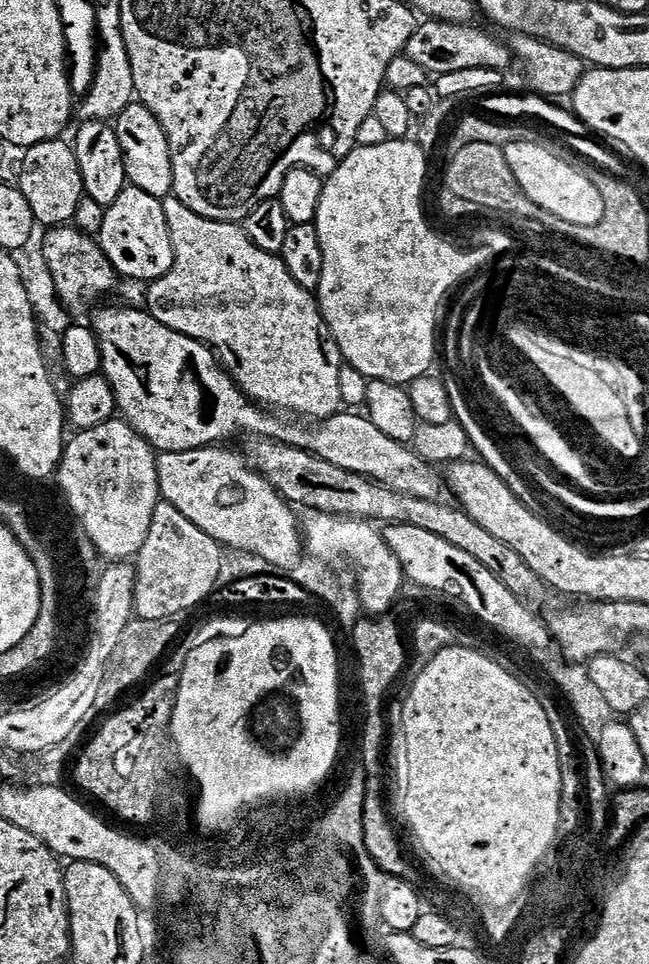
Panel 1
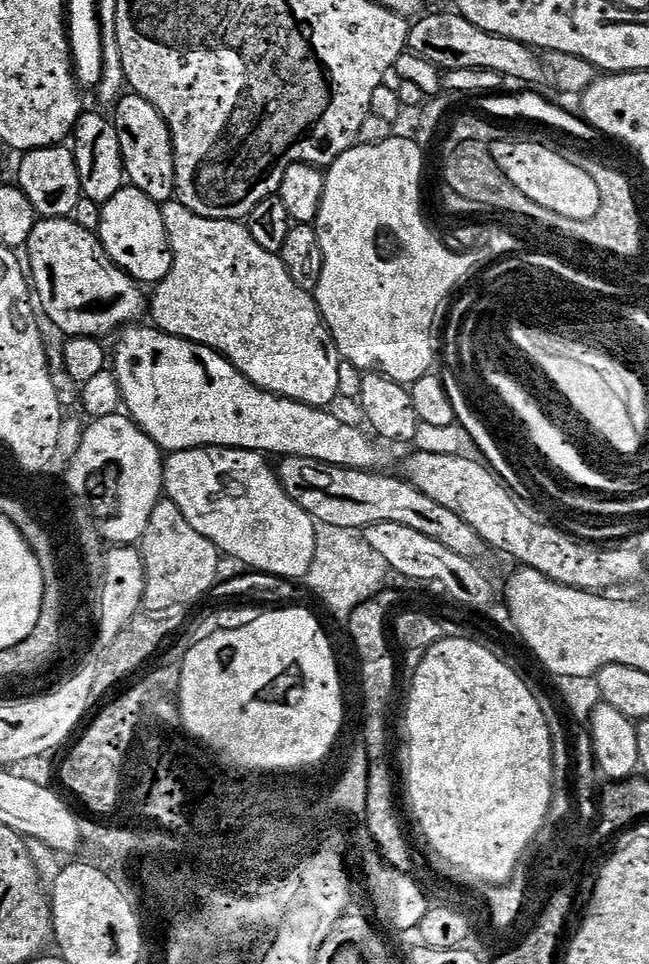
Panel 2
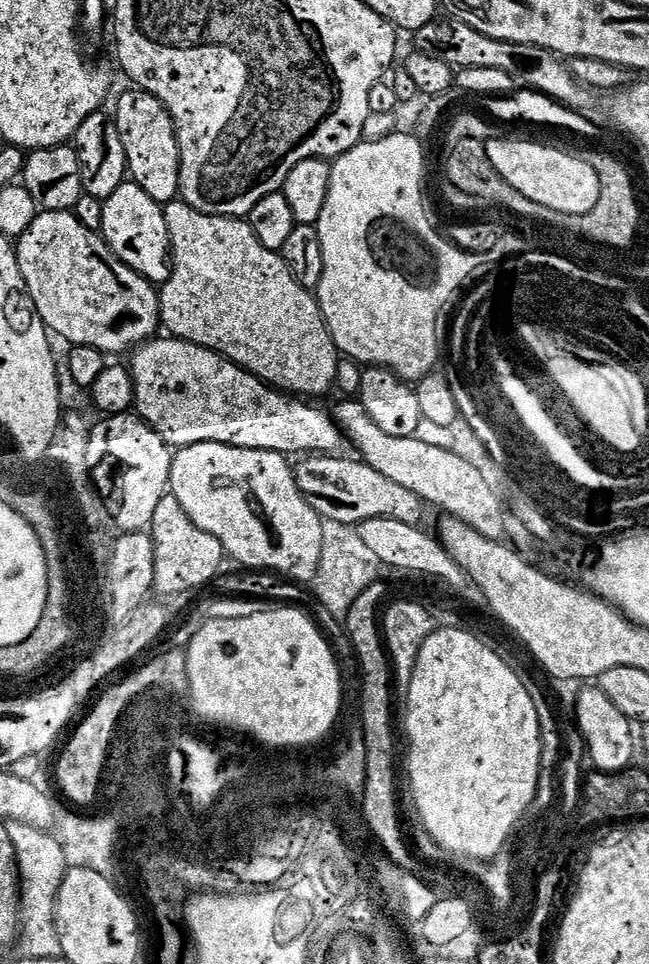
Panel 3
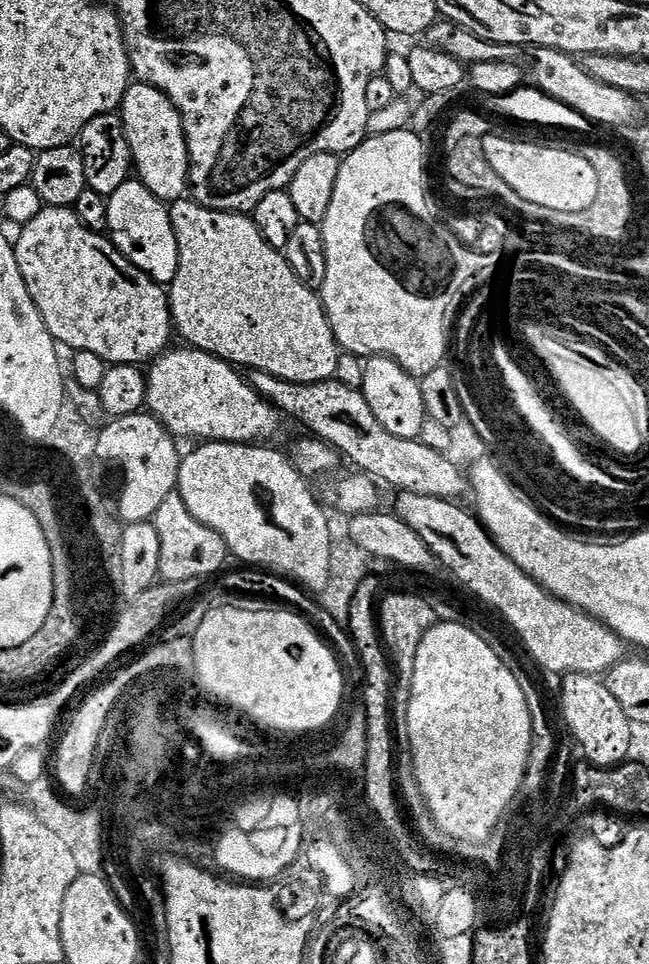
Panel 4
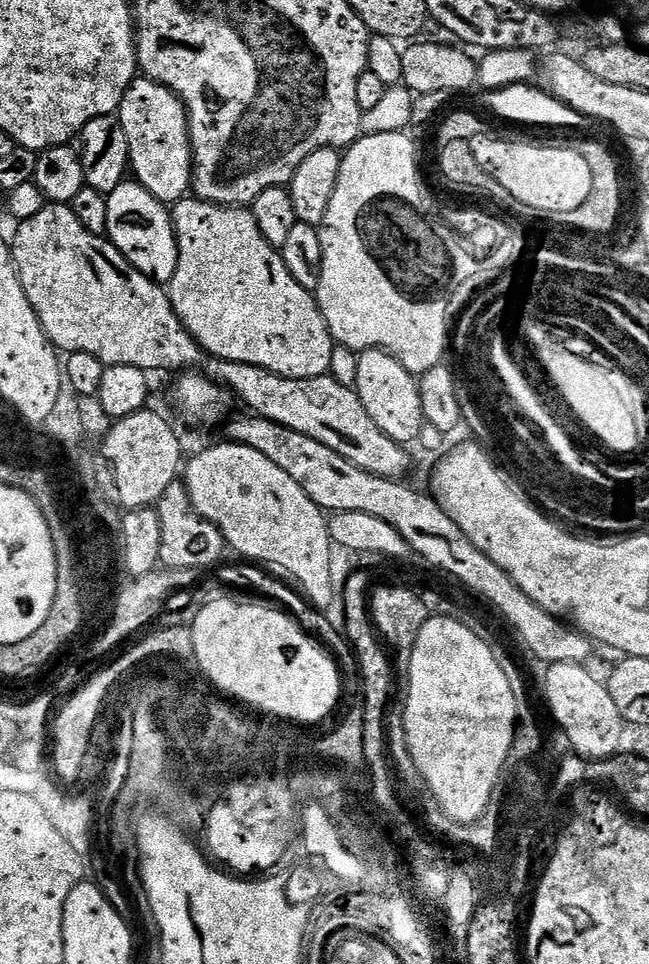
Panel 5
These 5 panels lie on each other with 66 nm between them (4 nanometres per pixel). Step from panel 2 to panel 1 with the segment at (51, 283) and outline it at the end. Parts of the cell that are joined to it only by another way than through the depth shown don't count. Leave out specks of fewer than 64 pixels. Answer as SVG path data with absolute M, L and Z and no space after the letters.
M52 226L45 232L48 233L44 236L44 264L56 287L57 298L72 312L84 312L92 307L95 309L103 296L108 296L115 290L116 280L118 281L116 268L106 258L99 243L76 227Z

